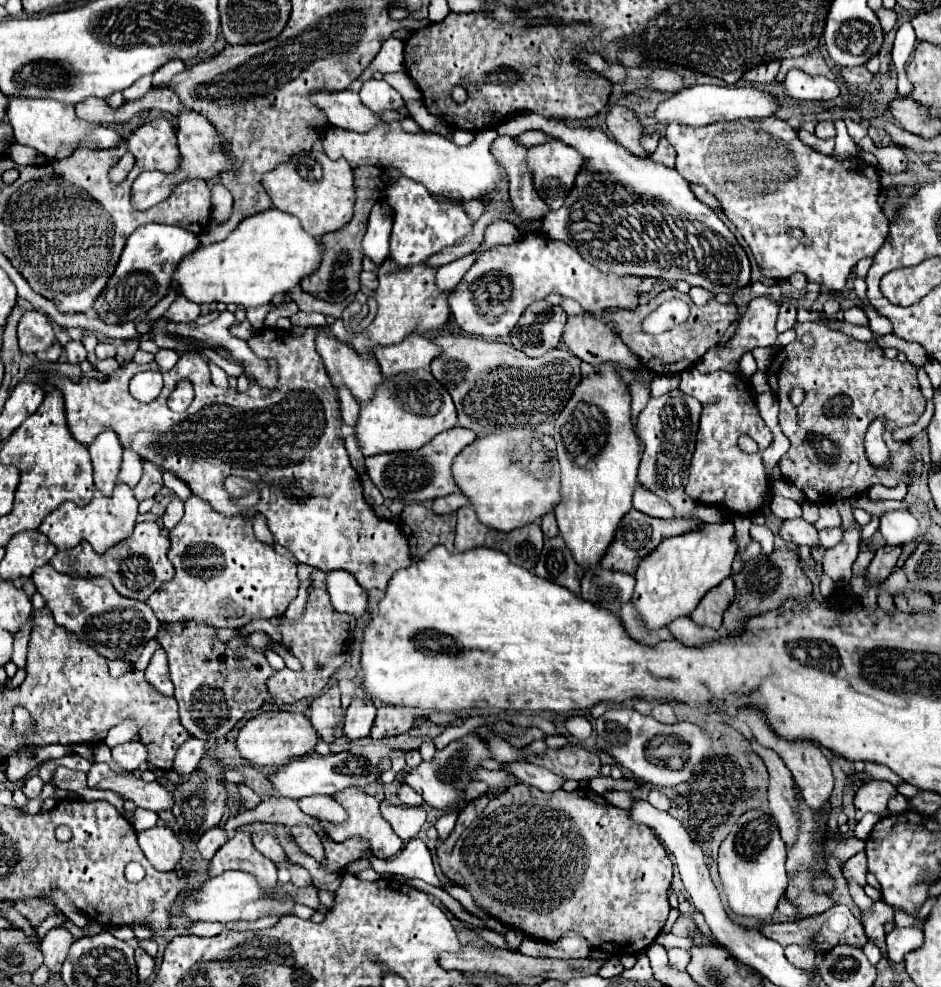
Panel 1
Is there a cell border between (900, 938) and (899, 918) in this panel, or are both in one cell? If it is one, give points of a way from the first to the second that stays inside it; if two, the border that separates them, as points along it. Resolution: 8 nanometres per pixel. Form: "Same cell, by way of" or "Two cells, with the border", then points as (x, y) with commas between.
Two cells, with the border (896, 928), (908, 928), (911, 926), (923, 928)

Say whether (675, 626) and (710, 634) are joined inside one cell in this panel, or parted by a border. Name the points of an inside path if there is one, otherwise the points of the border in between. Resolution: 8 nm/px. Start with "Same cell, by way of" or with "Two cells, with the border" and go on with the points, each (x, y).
Same cell, by way of (693, 636)

